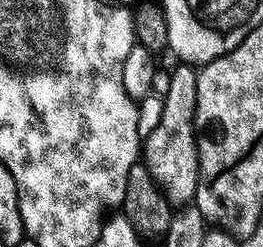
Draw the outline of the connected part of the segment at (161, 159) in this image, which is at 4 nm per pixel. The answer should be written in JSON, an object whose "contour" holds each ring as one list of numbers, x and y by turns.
{"contour":[[183,62,175,66,168,89,162,92,162,118,158,118,158,126,154,126,152,133,143,137,142,163,170,205,188,206,195,201,196,177,200,170,196,153,197,69]]}

